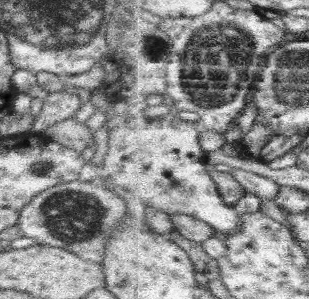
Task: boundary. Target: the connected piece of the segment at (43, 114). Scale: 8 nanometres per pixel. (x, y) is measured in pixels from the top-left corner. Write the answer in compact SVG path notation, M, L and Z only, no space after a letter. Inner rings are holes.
M57 92L49 94L43 100L41 112L34 118L30 133L44 136L47 126L72 118L80 106L81 100L73 93Z

